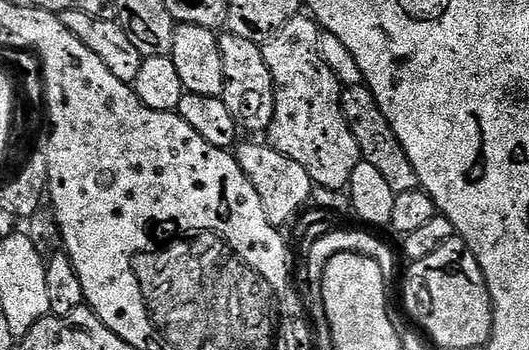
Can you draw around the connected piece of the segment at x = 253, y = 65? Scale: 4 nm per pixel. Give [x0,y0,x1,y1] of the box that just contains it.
[219,32,273,133]

